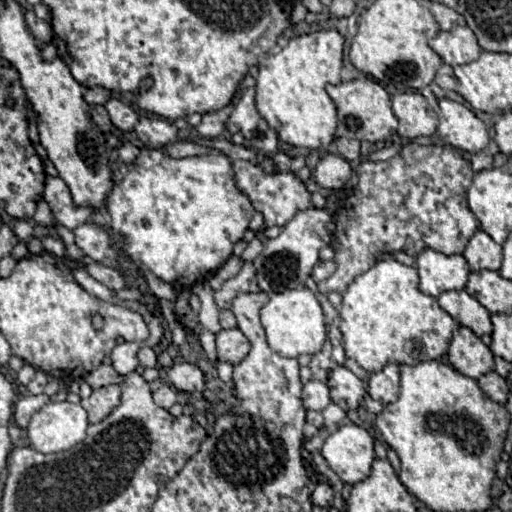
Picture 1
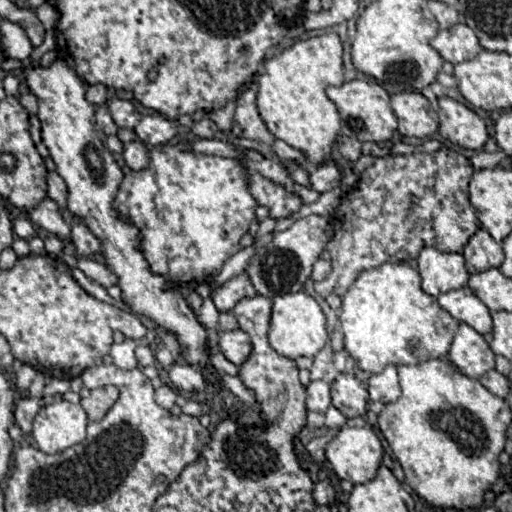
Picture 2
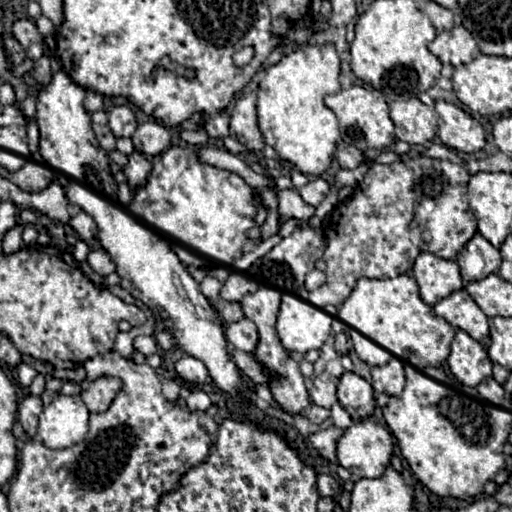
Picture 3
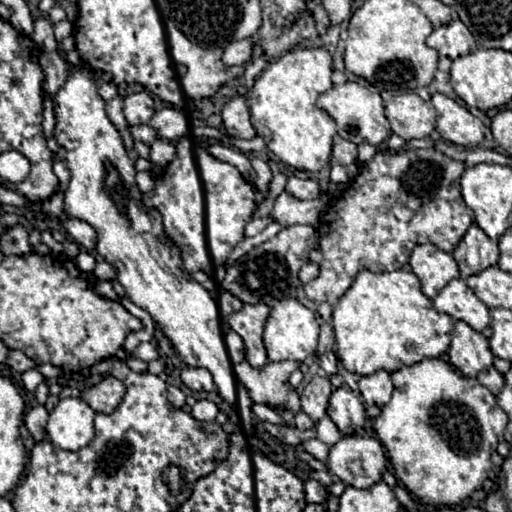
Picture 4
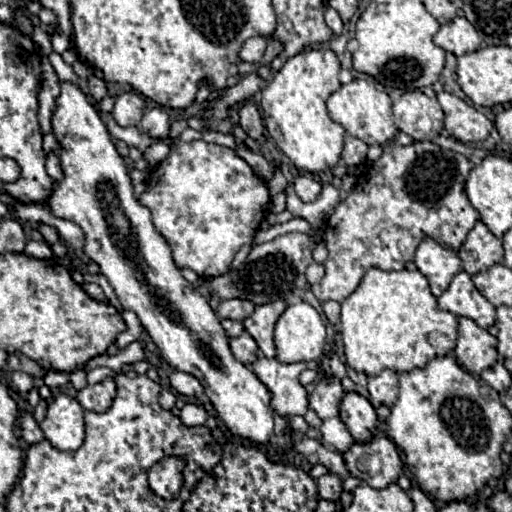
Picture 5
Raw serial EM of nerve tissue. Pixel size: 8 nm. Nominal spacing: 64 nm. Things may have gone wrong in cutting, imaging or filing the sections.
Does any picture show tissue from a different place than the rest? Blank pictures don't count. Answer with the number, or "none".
none

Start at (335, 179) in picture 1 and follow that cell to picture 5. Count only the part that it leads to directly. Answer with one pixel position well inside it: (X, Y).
(309, 189)

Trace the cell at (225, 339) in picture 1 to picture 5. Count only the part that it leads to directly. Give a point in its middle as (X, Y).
(244, 347)

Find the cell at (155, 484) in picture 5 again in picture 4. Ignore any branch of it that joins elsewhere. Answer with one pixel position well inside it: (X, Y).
(173, 475)

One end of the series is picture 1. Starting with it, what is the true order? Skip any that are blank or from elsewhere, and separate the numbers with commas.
1, 2, 3, 4, 5

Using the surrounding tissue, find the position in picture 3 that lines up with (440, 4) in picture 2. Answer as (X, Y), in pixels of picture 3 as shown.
(438, 9)

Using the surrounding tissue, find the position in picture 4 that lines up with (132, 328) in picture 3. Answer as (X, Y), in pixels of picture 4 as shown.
(137, 336)

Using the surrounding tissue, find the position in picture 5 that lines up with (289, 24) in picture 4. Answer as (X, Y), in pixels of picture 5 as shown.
(299, 22)

